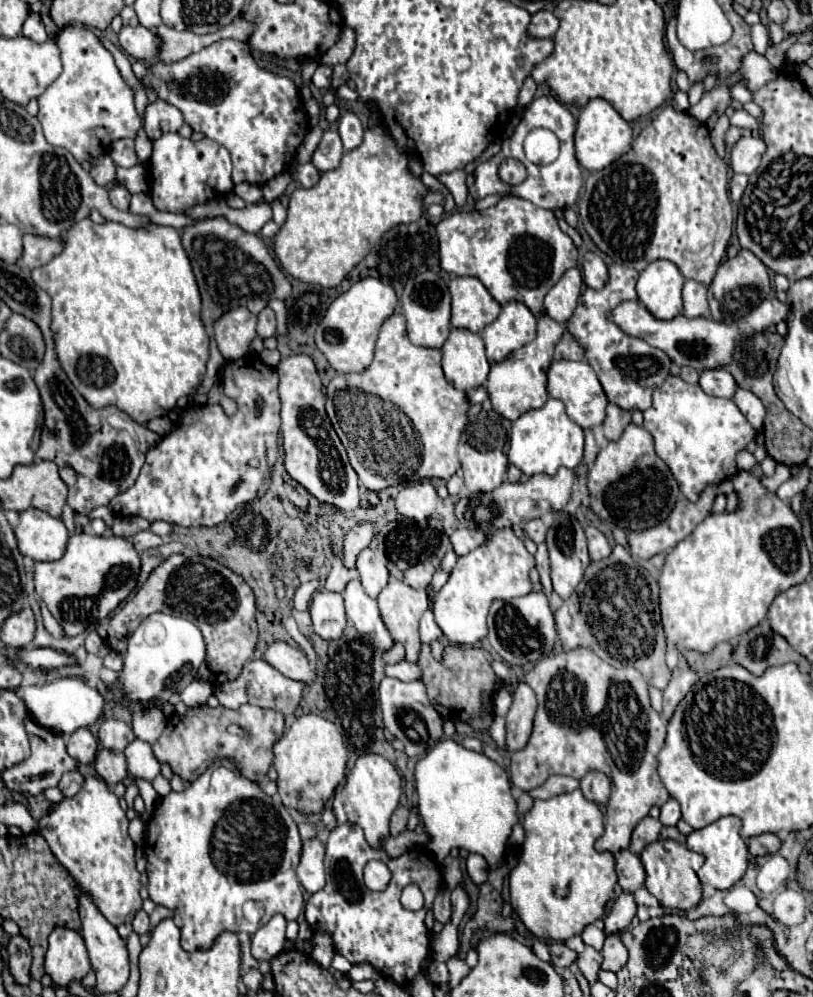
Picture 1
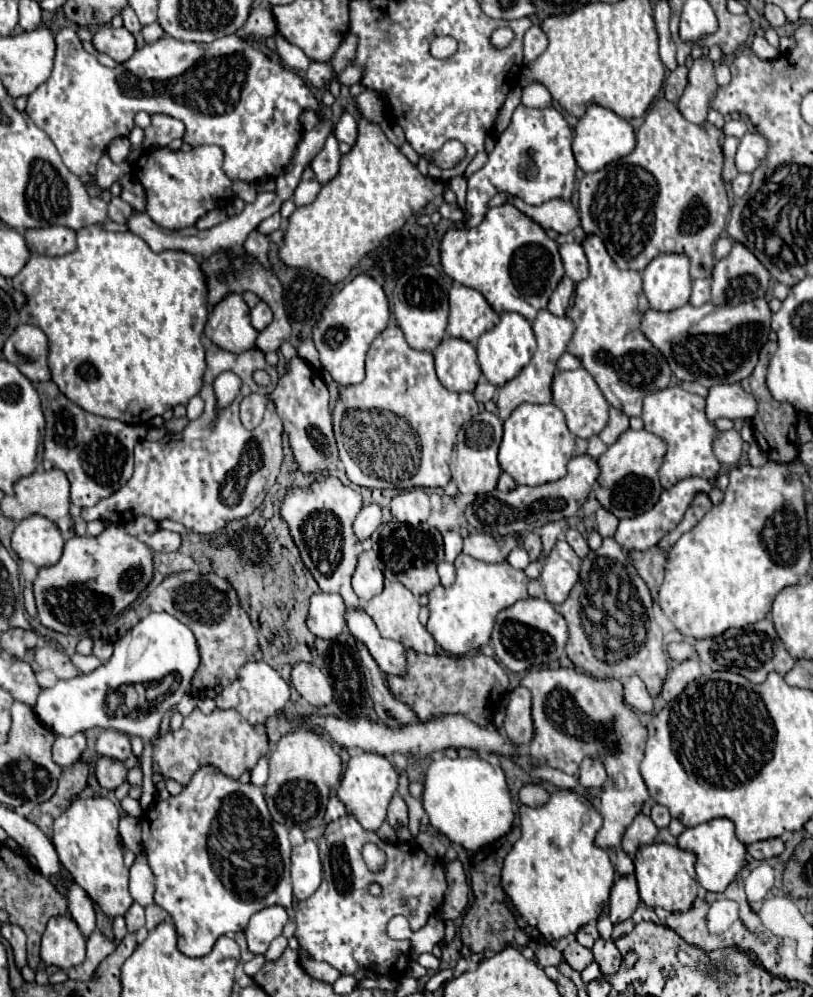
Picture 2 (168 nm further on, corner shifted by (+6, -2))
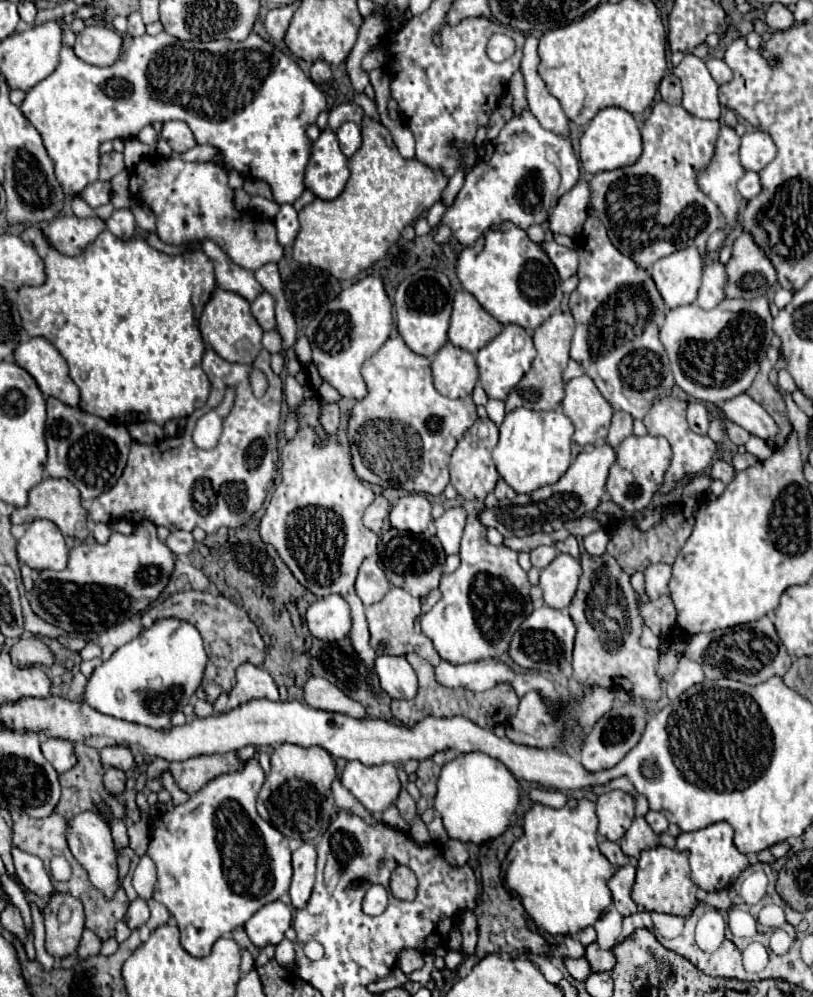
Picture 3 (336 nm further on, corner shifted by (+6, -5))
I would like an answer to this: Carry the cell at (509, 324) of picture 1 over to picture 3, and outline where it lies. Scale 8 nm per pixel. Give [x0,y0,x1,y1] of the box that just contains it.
[477,324,535,400]

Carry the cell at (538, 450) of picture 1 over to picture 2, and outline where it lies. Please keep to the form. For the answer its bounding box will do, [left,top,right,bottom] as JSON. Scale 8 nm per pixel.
[499,403,575,485]

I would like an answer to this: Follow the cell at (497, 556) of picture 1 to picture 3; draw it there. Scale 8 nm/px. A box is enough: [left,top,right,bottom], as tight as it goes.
[421,518,533,664]

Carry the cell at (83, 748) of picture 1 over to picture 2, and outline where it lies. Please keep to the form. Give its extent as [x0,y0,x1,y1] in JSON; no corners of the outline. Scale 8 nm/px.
[53,732,87,767]

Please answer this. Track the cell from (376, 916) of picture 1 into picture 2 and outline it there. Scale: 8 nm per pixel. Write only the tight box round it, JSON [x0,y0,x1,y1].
[295,815,447,979]

